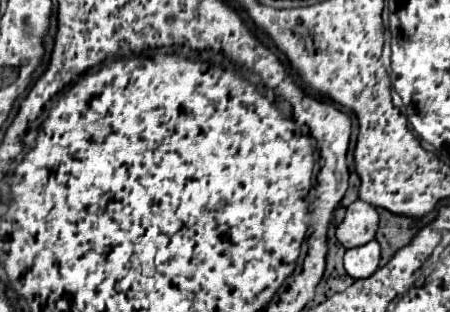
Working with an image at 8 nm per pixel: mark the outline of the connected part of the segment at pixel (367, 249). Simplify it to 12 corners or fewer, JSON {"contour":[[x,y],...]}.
{"contour":[[379,243],[347,249],[345,271],[357,281],[379,265]]}

